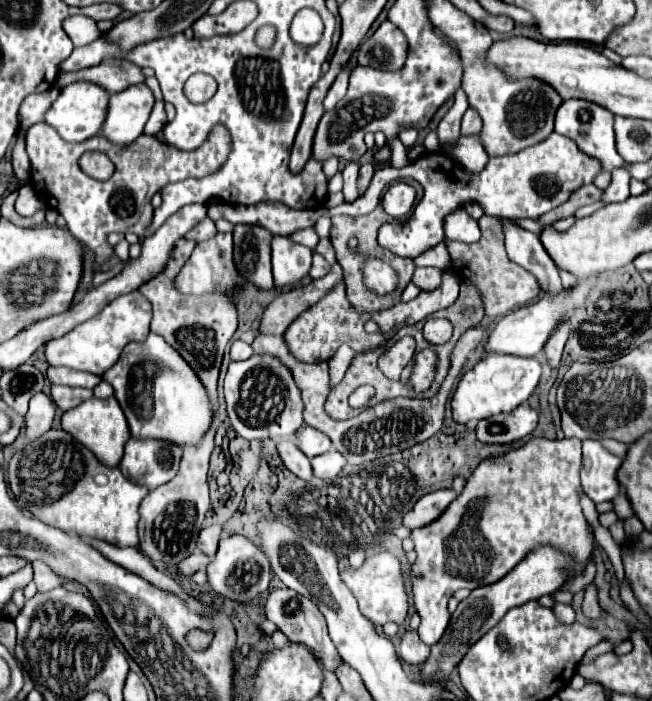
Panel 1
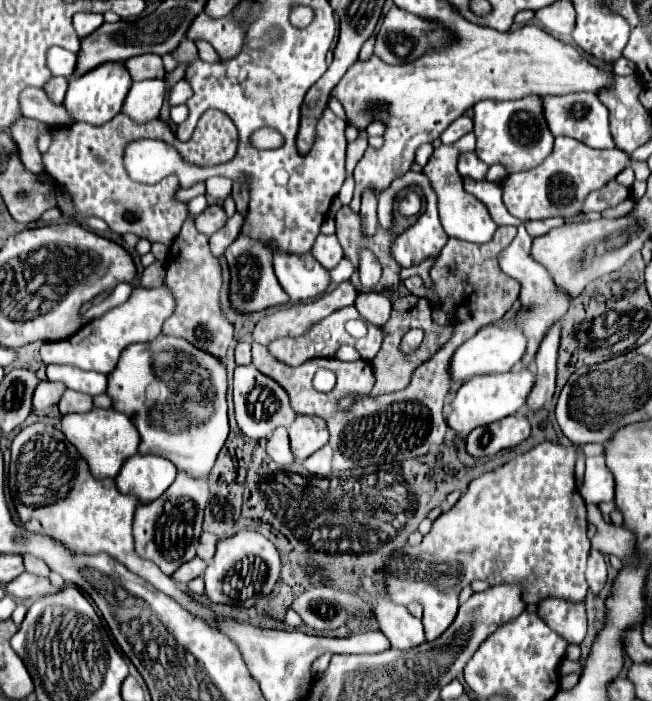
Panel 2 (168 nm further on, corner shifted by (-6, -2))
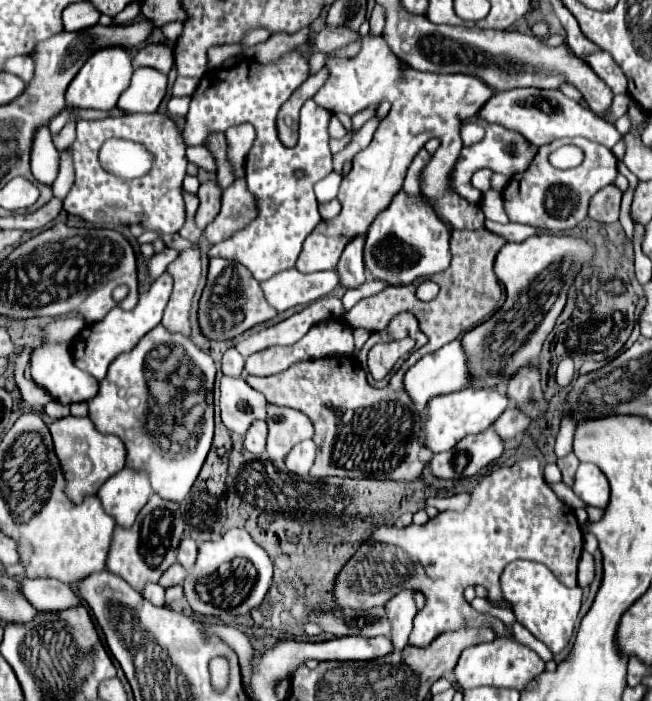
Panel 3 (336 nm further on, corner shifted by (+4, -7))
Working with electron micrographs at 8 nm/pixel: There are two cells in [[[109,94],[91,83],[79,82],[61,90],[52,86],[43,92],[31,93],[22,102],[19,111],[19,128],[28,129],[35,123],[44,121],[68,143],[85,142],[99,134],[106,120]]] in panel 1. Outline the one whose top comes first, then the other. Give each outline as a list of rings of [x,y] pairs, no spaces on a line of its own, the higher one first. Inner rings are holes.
[[[79,82],[77,85],[67,86],[60,90],[60,95],[46,111],[43,121],[53,127],[54,130],[68,143],[85,142],[86,139],[99,134],[104,120],[106,120],[109,94],[104,93],[98,86],[91,83]]]
[[[52,86],[43,92],[36,92],[27,95],[27,98],[20,106],[19,128],[28,129],[35,123],[43,121],[46,111],[50,109],[52,103],[54,103],[58,95],[60,95],[60,90],[61,89]]]

